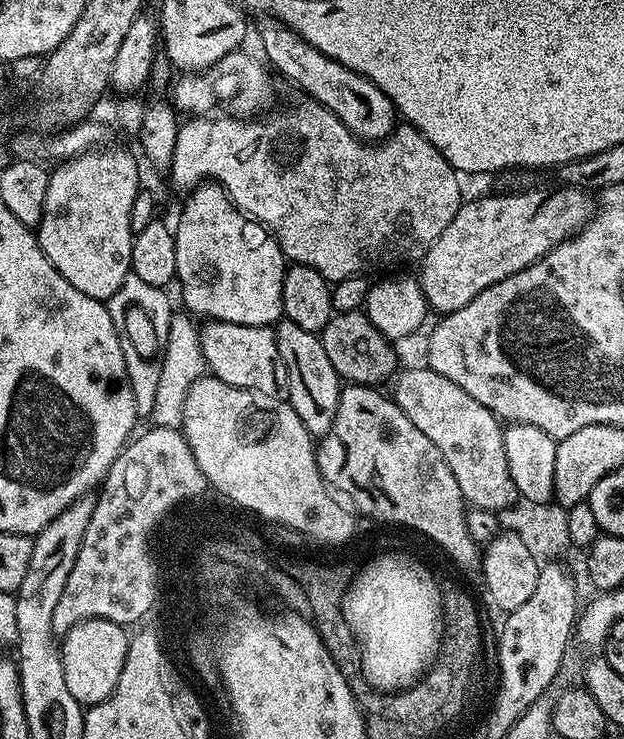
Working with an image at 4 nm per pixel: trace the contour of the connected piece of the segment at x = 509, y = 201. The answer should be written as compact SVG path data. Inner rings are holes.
M559 186L551 192L548 188L532 188L529 192L512 192L509 196L480 196L477 200L465 199L460 209L450 218L450 226L430 246L430 250L419 261L418 281L424 291L429 309L436 314L447 314L466 306L482 290L526 270L536 260L541 260L554 246L568 237L576 235L588 223L594 211L594 200L587 191L571 186Z

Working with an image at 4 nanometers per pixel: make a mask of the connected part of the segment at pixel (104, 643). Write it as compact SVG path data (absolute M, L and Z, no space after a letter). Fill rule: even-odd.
M87 620L75 624L62 638L59 645L62 674L66 674L66 690L82 706L102 702L118 686L118 674L126 662L129 633L121 625L109 620Z

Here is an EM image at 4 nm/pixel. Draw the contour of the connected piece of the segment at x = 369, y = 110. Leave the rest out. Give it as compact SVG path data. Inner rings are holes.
M264 18L261 21L260 44L268 55L267 63L273 69L276 67L290 83L297 84L307 99L317 100L365 142L387 140L396 131L397 110L390 98L386 98L386 94L382 94L382 90L370 82L370 78L350 70L350 66L342 66L342 62L334 62L334 58L307 44L293 28L287 28L280 20Z

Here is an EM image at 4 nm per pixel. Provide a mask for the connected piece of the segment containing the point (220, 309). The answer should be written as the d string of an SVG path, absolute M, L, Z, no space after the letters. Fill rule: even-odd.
M205 182L199 184L197 188L193 188L187 193L184 209L180 212L180 221L174 224L174 258L176 259L176 280L180 284L180 296L184 299L183 307L187 309L193 317L207 318L208 320L221 320L222 322L234 322L242 326L272 326L284 316L284 307L282 306L282 282L284 281L284 273L286 271L286 257L280 244L272 237L272 233L268 231L264 225L253 220L251 216L244 215L231 200L228 199L227 192L215 182Z

